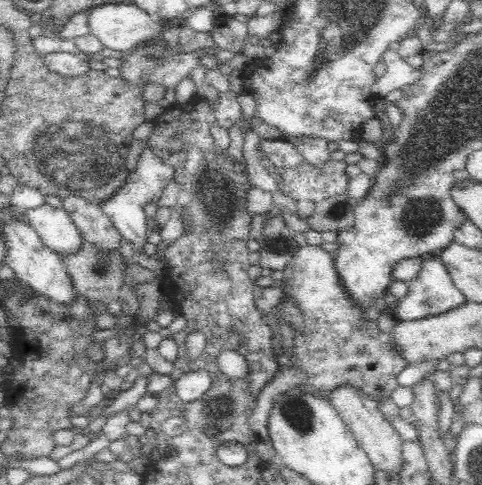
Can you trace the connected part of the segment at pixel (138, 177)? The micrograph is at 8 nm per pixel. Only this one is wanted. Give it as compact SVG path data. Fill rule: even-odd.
M145 146L138 158L135 171L131 171L125 179L125 184L117 194L101 204L101 211L112 221L114 228L120 233L123 240L127 240L136 252L143 252L147 242L148 227L144 206L159 197L163 188L169 184L174 175L174 168L165 164L148 146Z

